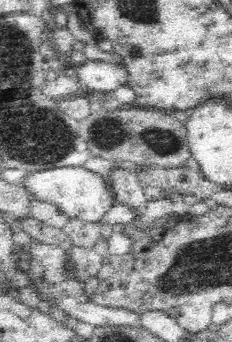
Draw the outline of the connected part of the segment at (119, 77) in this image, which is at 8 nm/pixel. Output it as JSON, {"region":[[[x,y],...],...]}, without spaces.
{"region":[[[86,60],[76,66],[76,73],[82,88],[92,91],[114,92],[118,87],[130,85],[131,74],[123,63]]]}

